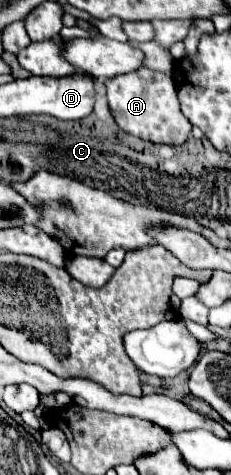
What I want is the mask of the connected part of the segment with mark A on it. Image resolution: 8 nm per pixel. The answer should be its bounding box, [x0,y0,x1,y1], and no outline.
[106,67,192,145]

